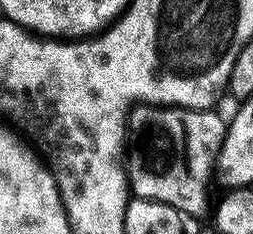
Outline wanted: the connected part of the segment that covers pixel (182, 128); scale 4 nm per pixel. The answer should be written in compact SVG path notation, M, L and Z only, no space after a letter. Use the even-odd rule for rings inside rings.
M138 105L129 111L127 122L131 144L127 149L127 172L133 197L167 203L181 214L201 217L209 205L209 180L215 177L215 158L225 142L226 118L207 109L179 109L160 105Z

